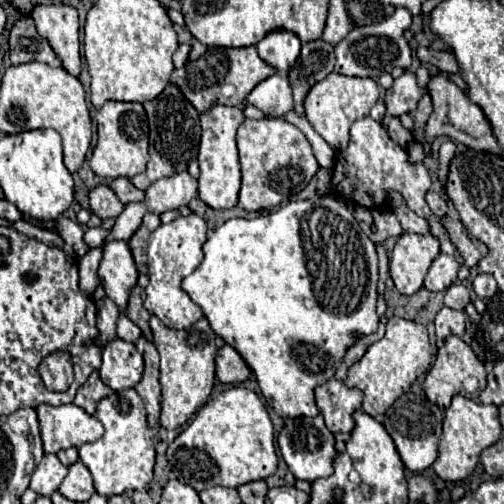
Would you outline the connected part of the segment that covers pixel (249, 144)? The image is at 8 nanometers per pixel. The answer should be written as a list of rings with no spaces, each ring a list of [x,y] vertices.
[[[245,118],[237,130],[237,144],[243,174],[237,206],[241,206],[247,212],[271,210],[283,204],[285,200],[299,194],[319,170],[319,164],[313,156],[311,144],[305,138],[305,134],[297,126],[281,118],[261,118],[261,120]]]

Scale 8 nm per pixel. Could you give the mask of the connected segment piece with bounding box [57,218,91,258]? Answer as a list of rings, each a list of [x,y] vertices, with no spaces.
[[[67,218],[59,220],[59,222],[57,222],[57,234],[61,234],[61,238],[75,248],[75,254],[77,254],[79,258],[81,258],[83,254],[87,254],[89,248],[91,248],[91,246],[85,244],[85,240],[83,240],[83,234],[85,234],[85,232],[83,232],[83,228],[81,228],[77,222],[71,222],[71,220],[67,220]]]

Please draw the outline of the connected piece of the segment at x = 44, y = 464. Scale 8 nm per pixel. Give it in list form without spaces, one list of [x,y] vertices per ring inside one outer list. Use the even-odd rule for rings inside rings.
[[[47,454],[31,474],[29,488],[35,490],[39,496],[51,496],[55,490],[59,490],[65,476],[67,468],[59,462],[59,458],[55,454]]]

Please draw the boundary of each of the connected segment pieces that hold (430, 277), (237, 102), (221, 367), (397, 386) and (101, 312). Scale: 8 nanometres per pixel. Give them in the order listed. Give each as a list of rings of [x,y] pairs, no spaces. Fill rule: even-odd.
[[[439,254],[427,276],[425,276],[425,288],[431,290],[431,292],[439,292],[439,290],[445,290],[449,288],[455,280],[457,280],[457,270],[459,270],[459,262],[455,260],[455,256],[445,256],[445,254]]]
[[[193,38],[189,60],[187,60],[187,64],[183,68],[173,72],[171,82],[183,92],[183,96],[195,106],[195,110],[199,114],[205,114],[205,112],[209,112],[217,104],[241,106],[245,102],[247,94],[259,82],[269,78],[273,72],[275,70],[257,56],[255,46],[247,46],[247,48],[209,48],[209,46],[205,46],[199,40]],[[227,84],[235,88],[235,94],[231,98],[225,98],[221,94],[223,86],[227,86]]]
[[[223,346],[217,350],[217,358],[215,358],[215,376],[219,382],[223,384],[237,384],[249,378],[251,370],[245,364],[245,360],[239,356],[239,352],[231,346]]]
[[[389,318],[387,322],[387,332],[385,336],[371,344],[365,352],[365,356],[355,362],[349,368],[349,374],[345,378],[345,384],[351,388],[363,390],[363,410],[369,416],[379,416],[383,414],[401,394],[409,390],[409,386],[417,380],[419,374],[425,374],[431,366],[431,344],[429,344],[429,334],[423,324],[409,322],[403,318]]]
[[[111,298],[97,300],[97,324],[99,324],[99,344],[107,344],[115,340],[115,330],[117,330],[117,318],[121,316],[117,304]]]

